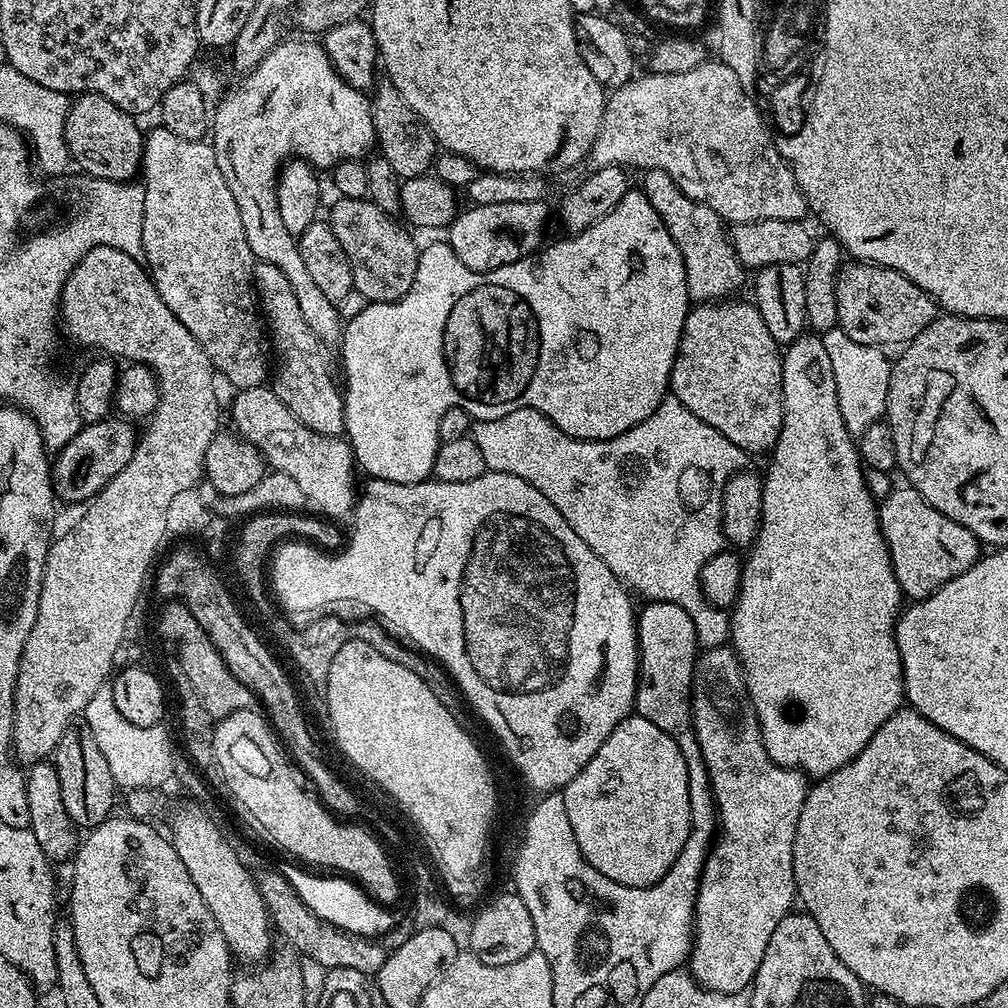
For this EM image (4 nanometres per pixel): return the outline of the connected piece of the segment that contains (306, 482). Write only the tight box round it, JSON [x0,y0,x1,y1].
[231,387,358,518]

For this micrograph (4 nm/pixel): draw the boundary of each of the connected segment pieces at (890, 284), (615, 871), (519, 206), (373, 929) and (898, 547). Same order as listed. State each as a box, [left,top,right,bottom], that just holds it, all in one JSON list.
[[837,262,938,346],[562,716,692,888],[446,200,548,272],[280,864,403,938],[879,486,982,601]]

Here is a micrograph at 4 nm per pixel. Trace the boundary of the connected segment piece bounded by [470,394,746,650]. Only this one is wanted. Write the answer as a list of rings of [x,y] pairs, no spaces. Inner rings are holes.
[[[671,394],[665,396],[658,406],[658,410],[654,410],[654,414],[650,414],[650,418],[646,418],[642,422],[638,422],[638,426],[626,430],[626,434],[618,434],[609,440],[579,440],[573,436],[567,436],[558,426],[554,426],[554,422],[550,422],[550,418],[546,418],[536,408],[514,410],[497,420],[477,419],[472,425],[470,435],[474,442],[478,442],[478,450],[482,450],[482,458],[486,458],[489,472],[514,474],[518,478],[530,482],[530,486],[534,486],[534,490],[546,494],[546,498],[550,498],[550,502],[554,502],[554,510],[558,510],[558,514],[562,514],[562,518],[566,518],[566,522],[570,522],[570,530],[574,530],[574,534],[578,534],[578,538],[582,538],[582,542],[586,542],[586,546],[590,546],[590,550],[594,550],[594,554],[598,554],[598,558],[602,558],[602,562],[606,562],[606,566],[610,566],[610,570],[619,578],[625,588],[633,593],[641,592],[645,596],[643,599],[648,602],[665,600],[671,604],[680,603],[682,610],[686,610],[686,614],[690,614],[690,618],[694,622],[696,643],[701,649],[719,648],[729,643],[729,613],[713,608],[707,600],[701,598],[700,575],[706,562],[710,562],[710,558],[725,551],[724,531],[720,528],[721,489],[732,473],[739,472],[745,467],[746,454],[741,448],[734,446],[734,442],[730,442],[730,438],[726,438],[721,432],[714,430],[714,426],[702,422],[702,418],[698,418],[698,414],[686,410],[686,406],[682,406],[682,402],[678,402],[678,398]]]

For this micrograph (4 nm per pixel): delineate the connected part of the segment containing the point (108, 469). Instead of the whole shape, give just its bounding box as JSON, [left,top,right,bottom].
[51,418,138,504]

